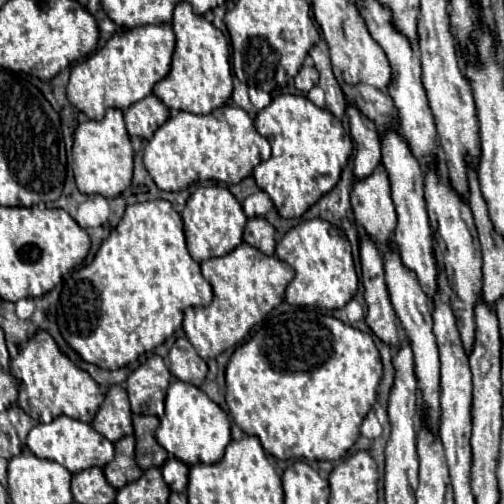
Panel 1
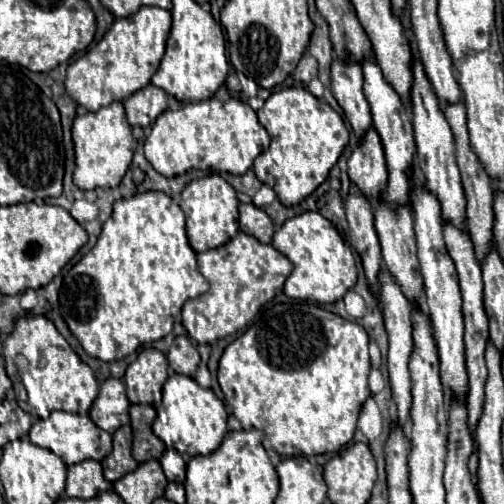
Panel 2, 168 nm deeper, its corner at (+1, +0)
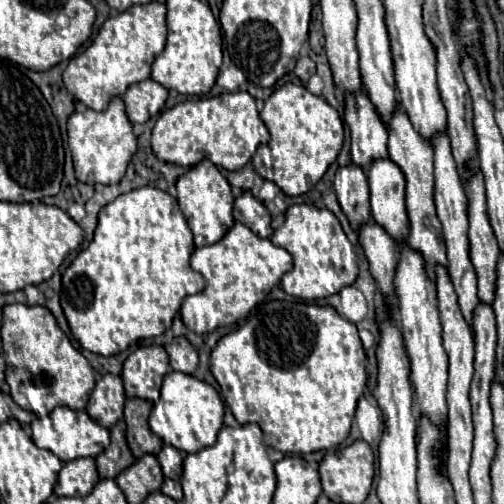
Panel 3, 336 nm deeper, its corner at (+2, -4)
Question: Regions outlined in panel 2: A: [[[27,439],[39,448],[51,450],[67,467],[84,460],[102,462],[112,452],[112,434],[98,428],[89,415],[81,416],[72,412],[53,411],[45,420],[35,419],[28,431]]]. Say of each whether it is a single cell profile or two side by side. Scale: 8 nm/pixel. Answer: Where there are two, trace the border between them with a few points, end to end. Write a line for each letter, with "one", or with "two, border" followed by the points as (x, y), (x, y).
A: one

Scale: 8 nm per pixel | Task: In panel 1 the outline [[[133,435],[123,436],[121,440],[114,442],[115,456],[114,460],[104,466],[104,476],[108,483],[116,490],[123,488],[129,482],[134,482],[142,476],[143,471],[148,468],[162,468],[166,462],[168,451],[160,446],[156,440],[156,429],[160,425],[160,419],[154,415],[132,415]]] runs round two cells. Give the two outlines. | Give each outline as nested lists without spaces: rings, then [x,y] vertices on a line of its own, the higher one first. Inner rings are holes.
[[[132,415],[133,436],[135,437],[135,460],[142,471],[148,468],[162,468],[168,451],[156,440],[156,429],[160,419],[154,415]]]
[[[123,436],[121,440],[114,442],[114,460],[104,466],[104,476],[108,483],[116,490],[123,488],[129,482],[134,482],[142,476],[142,469],[135,460],[135,437]]]

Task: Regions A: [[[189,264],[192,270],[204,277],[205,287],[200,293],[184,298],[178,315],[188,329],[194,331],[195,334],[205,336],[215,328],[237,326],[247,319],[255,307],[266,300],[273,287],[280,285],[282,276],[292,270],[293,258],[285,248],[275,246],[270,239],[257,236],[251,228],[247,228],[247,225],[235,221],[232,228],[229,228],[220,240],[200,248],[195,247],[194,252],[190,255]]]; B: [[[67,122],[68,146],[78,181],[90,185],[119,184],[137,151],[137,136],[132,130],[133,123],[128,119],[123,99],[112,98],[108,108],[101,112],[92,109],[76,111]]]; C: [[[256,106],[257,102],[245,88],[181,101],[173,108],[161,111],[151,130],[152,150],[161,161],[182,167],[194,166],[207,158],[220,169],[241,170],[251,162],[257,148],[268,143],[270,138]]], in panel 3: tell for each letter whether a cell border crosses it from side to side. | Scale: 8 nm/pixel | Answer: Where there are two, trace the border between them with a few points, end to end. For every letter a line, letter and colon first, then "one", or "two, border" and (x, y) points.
A: one
B: one
C: one

